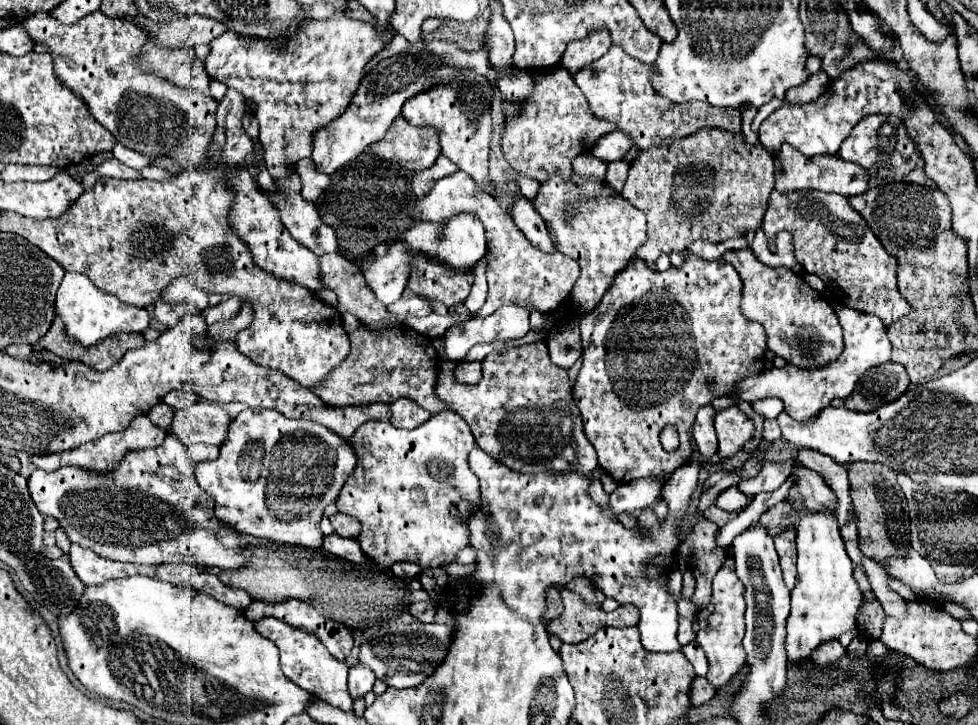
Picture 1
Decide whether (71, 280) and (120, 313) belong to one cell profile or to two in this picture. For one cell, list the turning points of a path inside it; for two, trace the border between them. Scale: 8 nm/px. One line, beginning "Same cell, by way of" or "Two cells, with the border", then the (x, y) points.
Same cell, by way of (93, 303)

